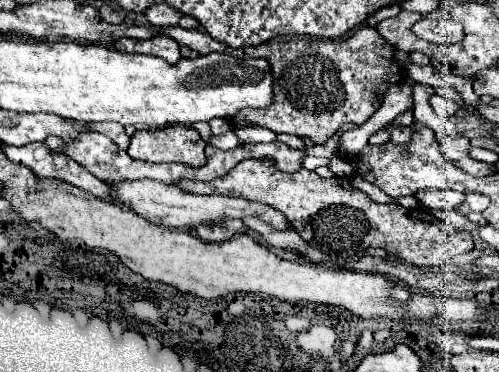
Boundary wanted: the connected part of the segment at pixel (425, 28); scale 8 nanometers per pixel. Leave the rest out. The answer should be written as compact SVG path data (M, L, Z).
M423 19L413 25L413 33L425 41L451 45L463 39L463 27L449 19Z

